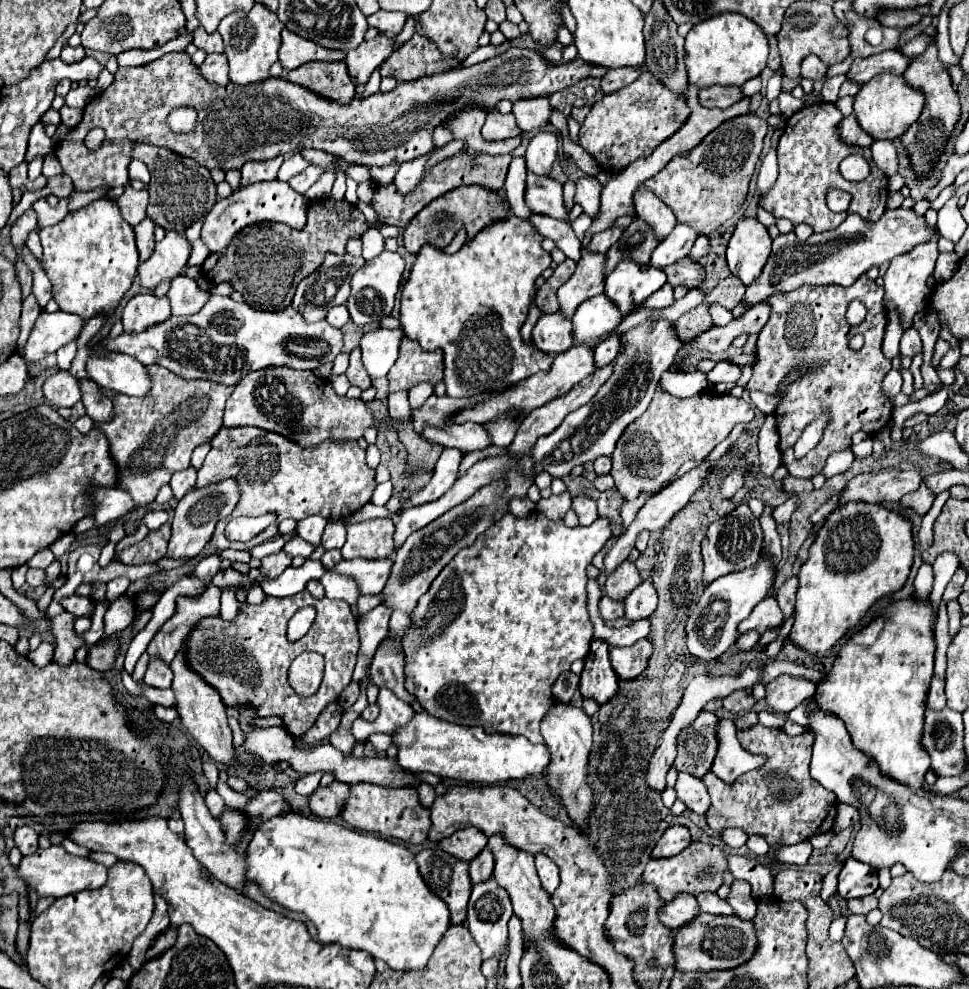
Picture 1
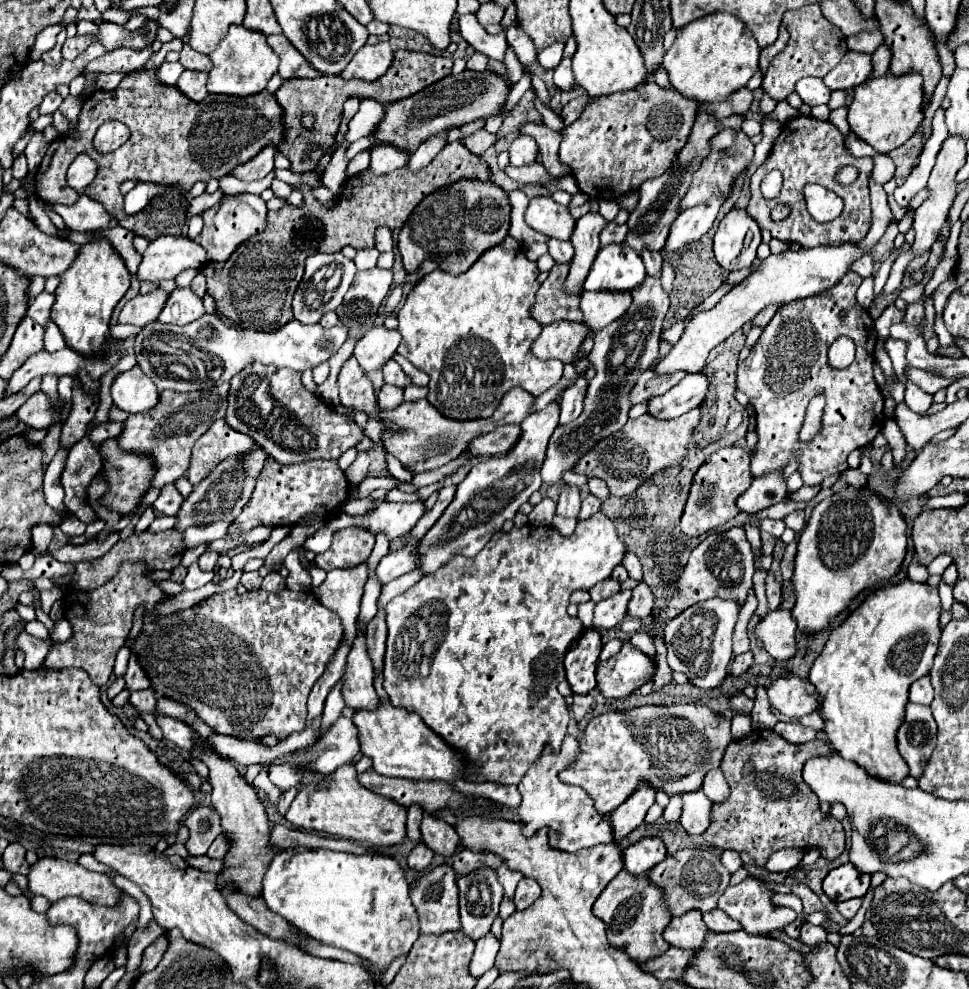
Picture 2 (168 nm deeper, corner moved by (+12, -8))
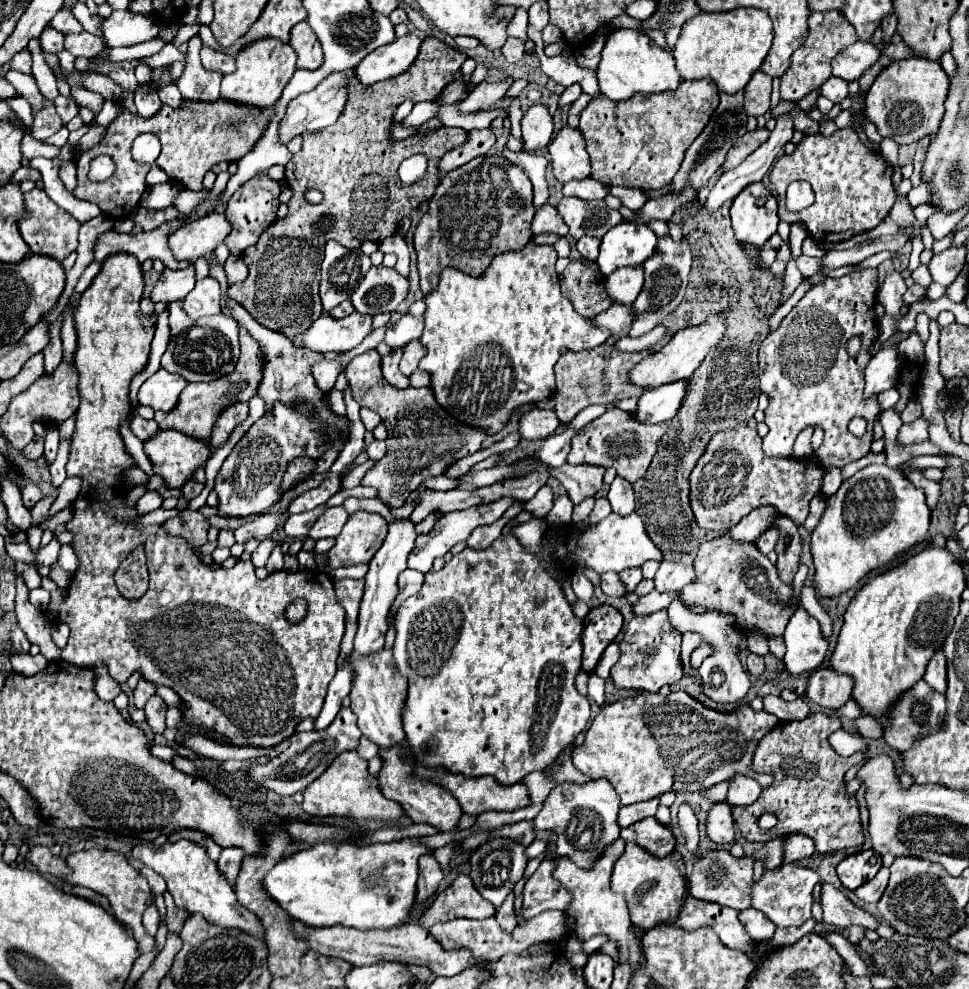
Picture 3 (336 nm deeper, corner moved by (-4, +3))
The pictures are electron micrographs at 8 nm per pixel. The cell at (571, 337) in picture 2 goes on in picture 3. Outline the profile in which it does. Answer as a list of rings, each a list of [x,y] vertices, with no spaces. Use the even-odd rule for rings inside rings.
[[[612,305],[598,317],[592,317],[592,323],[608,329],[614,337],[624,337],[632,325],[632,309],[628,305]]]

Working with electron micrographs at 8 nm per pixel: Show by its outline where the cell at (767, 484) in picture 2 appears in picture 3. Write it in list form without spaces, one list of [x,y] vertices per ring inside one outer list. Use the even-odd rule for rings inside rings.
[[[806,427],[800,435],[798,435],[798,439],[796,439],[796,443],[794,443],[794,451],[792,451],[792,457],[798,457],[798,459],[804,459],[804,457],[810,457],[812,455],[812,449],[810,449],[810,437],[812,437],[812,427]]]

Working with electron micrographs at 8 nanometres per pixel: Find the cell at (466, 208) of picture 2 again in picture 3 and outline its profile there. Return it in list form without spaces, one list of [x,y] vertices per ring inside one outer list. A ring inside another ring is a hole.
[[[484,155],[446,173],[414,233],[422,293],[430,293],[438,285],[440,271],[448,265],[480,277],[498,253],[522,249],[532,237],[532,217],[532,183],[520,167],[492,165],[490,157]]]

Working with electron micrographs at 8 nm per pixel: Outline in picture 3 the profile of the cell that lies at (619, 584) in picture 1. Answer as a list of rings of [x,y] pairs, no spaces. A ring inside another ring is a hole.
[[[602,573],[600,587],[606,595],[614,595],[614,597],[624,597],[624,593],[626,593],[626,585],[622,583],[618,573]]]

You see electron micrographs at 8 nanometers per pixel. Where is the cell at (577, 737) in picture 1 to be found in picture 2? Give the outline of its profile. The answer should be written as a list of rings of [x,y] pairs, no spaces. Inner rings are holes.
[[[566,736],[560,752],[554,754],[550,748],[546,748],[540,754],[537,766],[531,766],[518,784],[518,790],[522,794],[522,804],[518,808],[522,834],[534,836],[540,828],[548,828],[550,846],[562,852],[578,852],[582,848],[592,848],[596,844],[612,842],[612,828],[596,812],[588,792],[576,786],[568,786],[558,778],[558,772],[568,764],[572,764],[572,756],[576,756],[576,752],[578,752],[578,740]]]

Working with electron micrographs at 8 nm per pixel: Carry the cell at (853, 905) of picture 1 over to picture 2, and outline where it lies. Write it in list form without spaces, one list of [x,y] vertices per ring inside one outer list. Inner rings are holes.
[[[852,898],[852,900],[844,900],[844,902],[840,902],[838,904],[838,910],[840,910],[840,914],[846,918],[846,920],[852,920],[854,916],[856,916],[856,912],[860,910],[860,906],[862,906],[862,898]]]

